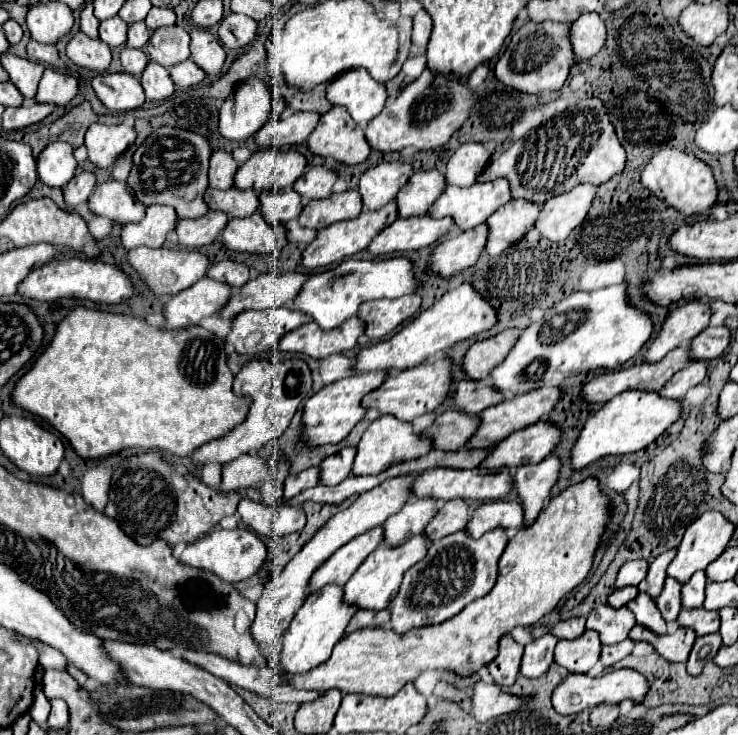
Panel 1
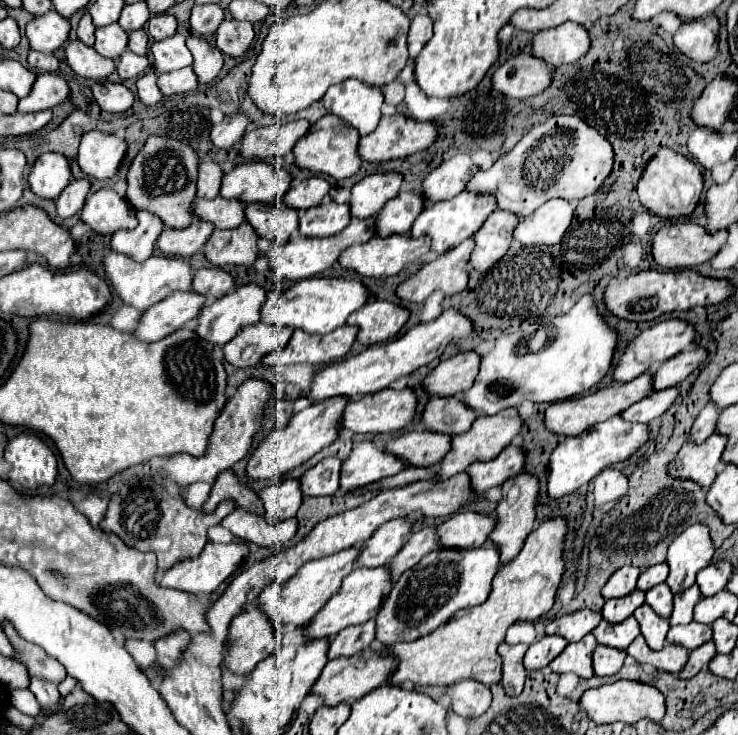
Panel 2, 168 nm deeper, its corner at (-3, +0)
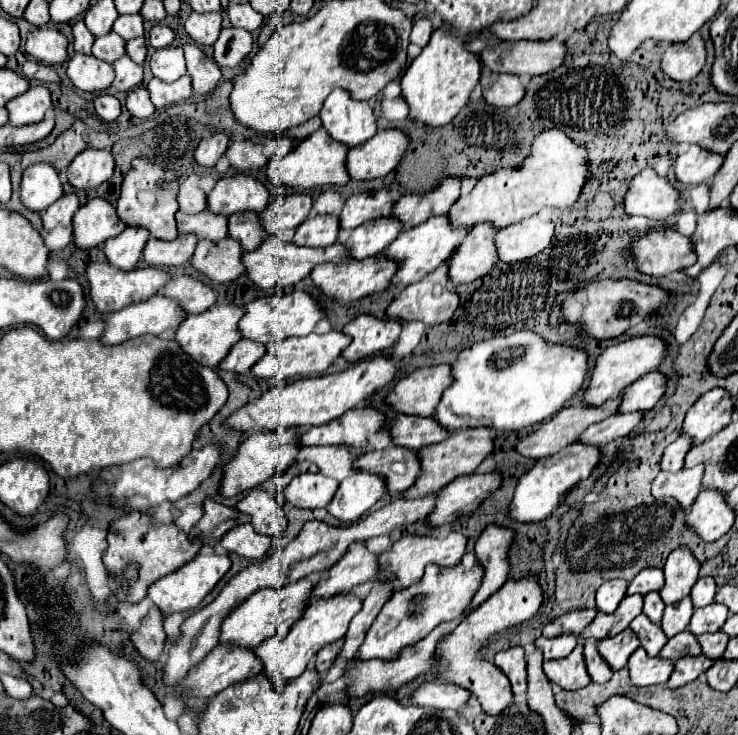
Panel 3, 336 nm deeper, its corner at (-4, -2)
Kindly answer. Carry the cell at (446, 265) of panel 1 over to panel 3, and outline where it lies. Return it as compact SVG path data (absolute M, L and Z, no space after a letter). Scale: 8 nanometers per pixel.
M440 266L436 272L424 276L420 282L406 286L404 292L400 292L392 304L386 310L388 318L398 318L398 320L420 320L426 326L436 326L442 322L448 322L454 314L454 310L458 308L458 298L456 298L456 290L452 288L452 282L448 282L448 266Z

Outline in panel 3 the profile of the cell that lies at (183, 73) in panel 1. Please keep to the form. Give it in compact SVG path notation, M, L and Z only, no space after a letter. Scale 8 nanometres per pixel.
M188 76L172 82L172 84L166 84L166 82L160 82L158 78L152 78L146 88L150 92L152 104L158 110L168 108L172 104L180 104L180 102L188 100L190 94L192 94L192 86L190 86L190 78Z

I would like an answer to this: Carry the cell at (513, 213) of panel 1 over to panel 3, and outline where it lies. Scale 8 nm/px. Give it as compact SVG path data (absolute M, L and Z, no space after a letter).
M474 226L448 260L448 278L454 286L478 280L496 264L492 226Z

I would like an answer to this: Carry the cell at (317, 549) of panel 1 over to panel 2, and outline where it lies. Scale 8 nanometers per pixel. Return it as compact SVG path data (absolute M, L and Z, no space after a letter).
M253 606L233 618L229 626L229 658L225 668L233 674L249 674L277 644L277 628L267 614Z

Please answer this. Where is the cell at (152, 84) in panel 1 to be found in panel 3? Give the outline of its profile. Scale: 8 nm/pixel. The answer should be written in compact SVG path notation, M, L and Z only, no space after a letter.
M136 88L128 94L126 98L126 108L134 118L148 118L156 108L152 106L150 98L148 98L148 90L146 88Z

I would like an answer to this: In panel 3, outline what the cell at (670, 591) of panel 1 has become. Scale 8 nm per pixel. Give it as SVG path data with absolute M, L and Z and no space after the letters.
M652 592L644 596L644 606L642 606L642 614L646 614L652 622L660 622L662 614L664 614L664 602L660 602L660 594Z

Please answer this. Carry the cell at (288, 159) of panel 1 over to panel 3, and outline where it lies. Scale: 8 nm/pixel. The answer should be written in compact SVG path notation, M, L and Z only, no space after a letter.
M234 174L220 178L206 200L210 212L230 216L236 212L260 214L268 206L268 198L268 190L262 182L252 176Z

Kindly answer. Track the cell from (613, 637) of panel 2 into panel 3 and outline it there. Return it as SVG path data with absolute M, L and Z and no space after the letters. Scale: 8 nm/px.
M622 630L616 638L604 638L604 642L598 642L598 652L606 660L606 664L616 672L626 666L630 654L640 646L636 634L632 630Z

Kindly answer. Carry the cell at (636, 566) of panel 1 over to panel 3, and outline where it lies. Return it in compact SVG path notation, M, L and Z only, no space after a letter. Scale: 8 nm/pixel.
M608 580L600 586L600 590L596 592L596 608L598 612L604 614L612 614L618 604L622 602L622 598L626 596L626 586L628 582L624 580Z

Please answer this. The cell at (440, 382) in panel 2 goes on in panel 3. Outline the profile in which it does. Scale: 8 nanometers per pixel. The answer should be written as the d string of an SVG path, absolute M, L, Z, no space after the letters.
M448 364L418 368L396 382L396 386L384 398L384 404L396 414L432 416L432 410L436 408L436 402L440 402L440 394L448 382Z

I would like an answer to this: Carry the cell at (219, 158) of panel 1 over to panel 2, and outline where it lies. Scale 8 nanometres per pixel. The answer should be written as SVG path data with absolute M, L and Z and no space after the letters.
M209 160L209 162L203 162L199 166L199 182L197 182L197 196L203 196L203 198L215 198L219 196L219 188L221 188L221 180L223 180L225 172L223 168Z

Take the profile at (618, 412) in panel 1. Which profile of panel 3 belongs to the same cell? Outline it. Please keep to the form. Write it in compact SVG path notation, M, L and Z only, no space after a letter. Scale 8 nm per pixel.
M576 442L548 458L540 458L540 462L536 462L532 470L528 470L518 478L516 490L508 504L508 518L514 522L542 522L560 504L560 498L568 490L572 490L576 484L584 482L590 476L590 472L598 464L598 458L600 458L598 448L580 446Z

